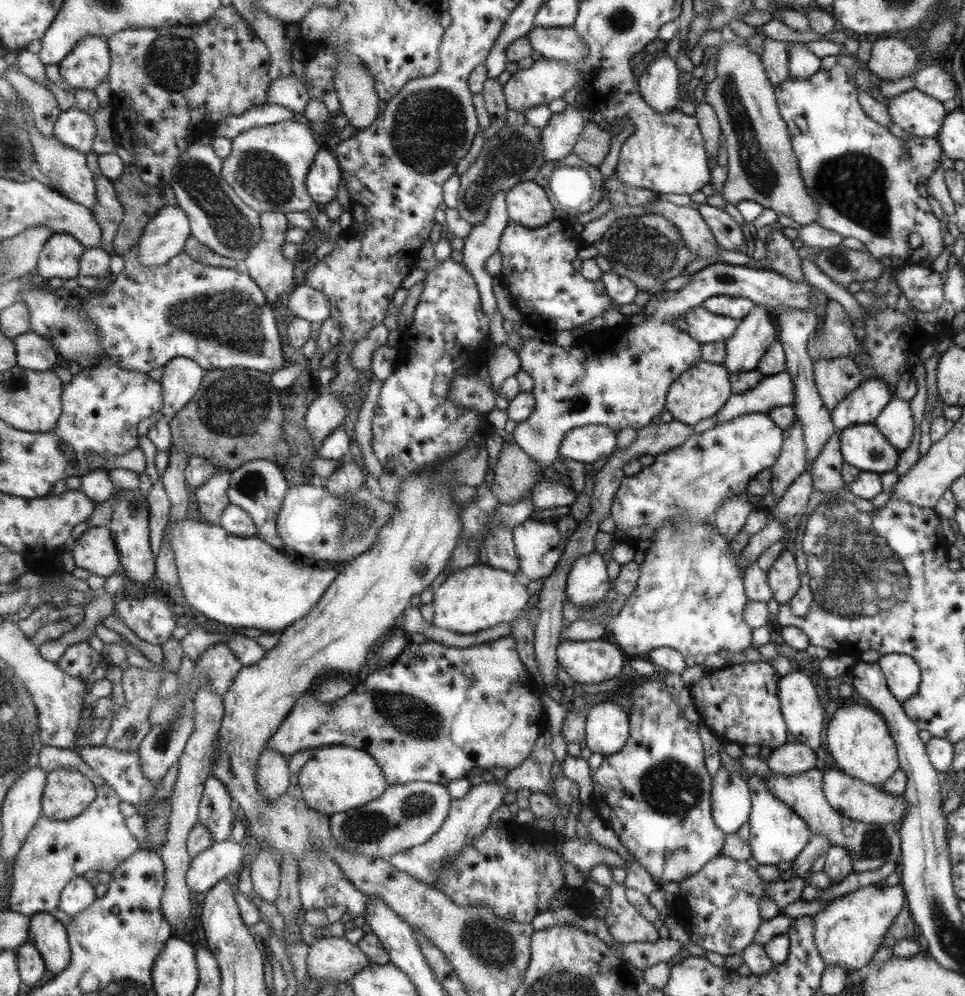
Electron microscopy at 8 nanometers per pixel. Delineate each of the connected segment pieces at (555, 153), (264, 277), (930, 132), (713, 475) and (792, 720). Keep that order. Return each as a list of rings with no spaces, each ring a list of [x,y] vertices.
[[[565,105],[561,112],[553,113],[542,128],[542,155],[546,161],[556,161],[569,155],[579,139],[586,122],[579,108]]]
[[[261,212],[263,238],[249,253],[245,260],[248,272],[253,280],[260,284],[270,303],[277,302],[283,294],[287,294],[295,285],[295,264],[281,253],[281,246],[286,242],[289,222],[283,212]]]
[[[915,88],[887,97],[891,122],[901,130],[913,137],[934,138],[940,134],[940,125],[947,114],[940,101]]]
[[[766,414],[737,416],[737,419],[731,422],[715,425],[700,434],[694,433],[685,443],[656,455],[653,464],[643,467],[637,475],[622,476],[610,504],[610,516],[621,543],[634,548],[637,541],[651,539],[663,523],[678,514],[695,516],[697,521],[709,522],[722,500],[741,494],[753,476],[769,470],[776,463],[780,457],[781,442],[784,442],[781,440],[781,428],[775,426],[772,418]]]
[[[799,670],[780,676],[777,684],[780,711],[789,734],[815,751],[823,730],[823,708],[811,680]]]

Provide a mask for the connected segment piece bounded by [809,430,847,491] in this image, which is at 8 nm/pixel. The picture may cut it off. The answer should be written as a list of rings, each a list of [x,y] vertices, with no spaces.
[[[839,431],[831,436],[820,455],[809,464],[811,468],[812,486],[818,491],[838,491],[846,488],[841,480],[841,468],[844,464],[839,450]]]

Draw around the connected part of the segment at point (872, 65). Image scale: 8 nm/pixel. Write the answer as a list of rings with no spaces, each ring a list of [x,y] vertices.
[[[895,37],[873,40],[867,69],[881,81],[893,82],[914,74],[917,54]]]

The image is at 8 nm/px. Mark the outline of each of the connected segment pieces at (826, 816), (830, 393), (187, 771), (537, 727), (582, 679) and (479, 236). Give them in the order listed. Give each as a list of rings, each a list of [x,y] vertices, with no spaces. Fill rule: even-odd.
[[[815,766],[803,774],[783,776],[772,772],[767,779],[763,776],[759,778],[766,784],[768,791],[777,797],[777,800],[784,801],[789,808],[793,809],[794,813],[797,813],[797,816],[806,821],[813,834],[826,836],[829,846],[840,846],[848,852],[853,868],[852,873],[879,869],[883,864],[889,862],[898,863],[899,835],[893,824],[865,824],[845,818],[835,812],[824,797],[822,772]]]
[[[849,356],[816,358],[812,361],[816,389],[829,414],[863,383],[863,373]]]
[[[200,684],[194,698],[194,712],[196,712],[195,732],[188,740],[184,755],[181,756],[176,783],[169,800],[172,802],[173,812],[170,818],[170,829],[167,842],[160,850],[161,858],[166,867],[166,888],[164,900],[161,902],[162,916],[168,918],[173,931],[177,931],[180,922],[193,917],[195,906],[191,902],[191,890],[187,886],[187,873],[191,869],[194,859],[188,851],[187,841],[190,832],[200,822],[200,802],[206,787],[206,782],[212,774],[212,754],[216,748],[216,740],[222,727],[226,711],[224,697],[213,692],[211,687]]]
[[[502,636],[475,646],[467,646],[467,648],[446,647],[432,640],[425,640],[420,644],[408,642],[401,654],[397,655],[387,667],[383,670],[373,670],[366,674],[363,680],[358,680],[356,689],[346,697],[332,703],[324,703],[315,696],[314,692],[303,695],[288,714],[288,718],[284,720],[279,730],[268,742],[268,747],[285,755],[288,760],[296,752],[309,748],[316,750],[319,747],[345,744],[351,748],[362,748],[378,760],[380,767],[384,769],[388,785],[421,781],[445,786],[452,780],[465,777],[465,772],[471,770],[471,768],[484,768],[485,770],[489,770],[489,768],[505,768],[505,770],[509,771],[519,766],[531,754],[539,734],[543,730],[548,730],[545,716],[543,716],[543,708],[539,706],[539,700],[531,692],[533,686],[527,686],[527,684],[533,684],[531,675],[525,672],[525,668],[521,664],[517,660],[517,654],[515,654],[515,640],[509,638],[509,636]]]
[[[560,639],[556,648],[556,664],[573,682],[597,684],[619,674],[623,664],[621,651],[607,642]]]
[[[499,191],[499,193],[493,195],[493,199],[490,200],[485,220],[482,220],[479,224],[476,224],[469,231],[469,234],[464,238],[461,258],[462,262],[467,268],[467,271],[472,275],[472,279],[476,283],[476,288],[480,289],[481,308],[485,315],[491,314],[496,308],[493,292],[491,291],[491,282],[493,282],[492,274],[487,273],[485,270],[485,260],[498,250],[500,244],[500,236],[504,232],[505,226],[509,221],[507,206],[505,202],[505,191]]]

